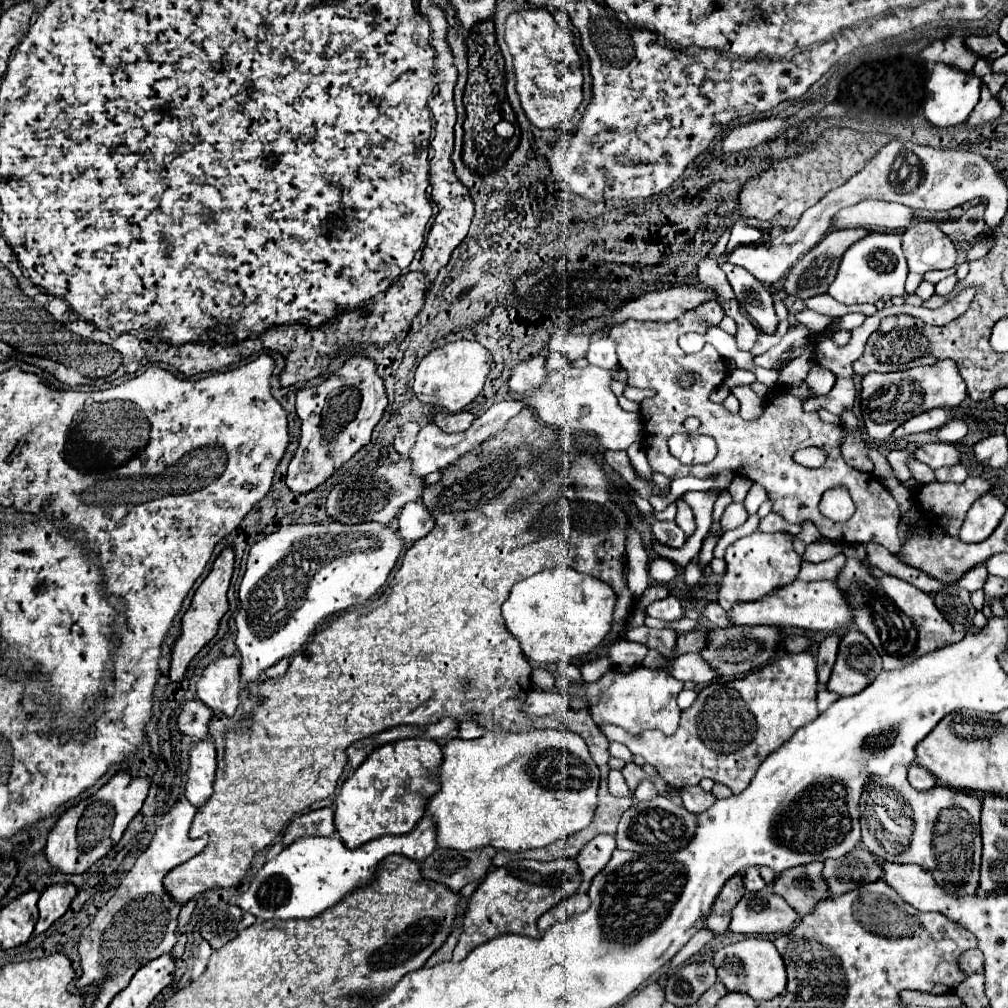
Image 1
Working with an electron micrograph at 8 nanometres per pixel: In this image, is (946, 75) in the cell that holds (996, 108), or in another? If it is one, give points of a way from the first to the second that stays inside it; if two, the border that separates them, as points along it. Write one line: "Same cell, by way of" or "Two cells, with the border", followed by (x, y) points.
Two cells, with the border (967, 123), (970, 113), (972, 113), (974, 107), (978, 104), (978, 101), (980, 100), (981, 88), (983, 86)

